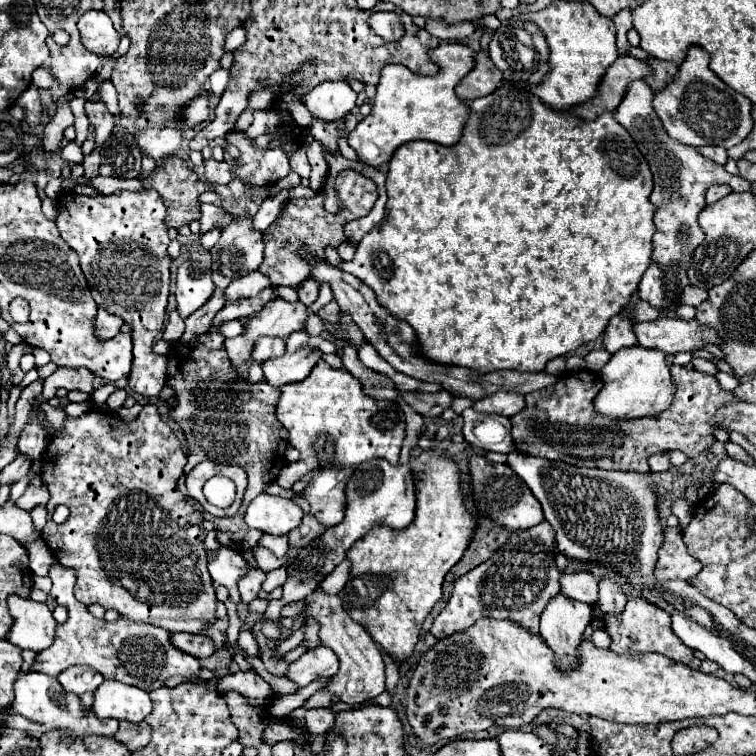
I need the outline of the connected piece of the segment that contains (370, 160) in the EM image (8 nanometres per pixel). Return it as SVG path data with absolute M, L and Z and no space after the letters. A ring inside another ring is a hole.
M441 43L431 49L431 61L439 65L437 75L419 75L403 65L383 67L371 113L349 135L349 145L363 163L381 167L389 163L391 155L401 145L415 139L439 143L443 147L451 147L459 141L471 109L457 97L455 87L461 77L475 67L475 51L461 43Z

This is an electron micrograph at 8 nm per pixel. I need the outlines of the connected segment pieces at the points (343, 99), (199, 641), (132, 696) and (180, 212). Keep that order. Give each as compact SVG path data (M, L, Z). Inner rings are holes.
M325 81L305 97L305 107L313 117L337 123L337 129L343 131L345 117L353 111L355 101L357 93L345 81Z
M175 633L171 637L173 645L185 653L191 653L197 659L211 657L215 653L215 643L209 635L193 635L193 633Z
M103 681L95 691L93 711L101 717L139 723L151 713L149 693L119 681Z
M169 156L164 163L159 163L153 173L149 175L139 175L137 177L143 187L151 187L155 191L159 191L159 195L163 197L163 203L167 207L167 227L183 227L183 225L189 225L191 221L197 221L199 219L199 209L201 209L201 193L205 191L211 191L211 187L207 183L203 183L199 179L199 175L187 167L187 163L177 156Z

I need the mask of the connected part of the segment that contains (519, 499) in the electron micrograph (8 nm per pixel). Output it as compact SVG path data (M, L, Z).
M473 455L469 461L471 467L471 481L473 481L473 499L477 509L493 511L493 521L499 525L505 525L507 529L529 529L543 521L543 511L539 501L533 497L533 493L527 489L525 481L509 467L509 465L489 465L485 457Z

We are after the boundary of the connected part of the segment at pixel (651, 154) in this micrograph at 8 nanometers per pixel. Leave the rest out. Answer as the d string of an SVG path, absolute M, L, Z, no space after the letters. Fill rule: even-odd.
M633 81L627 89L627 95L619 109L615 111L615 119L629 131L633 141L637 143L637 149L643 153L647 159L651 173L653 173L653 193L651 193L651 203L655 205L655 225L657 233L653 237L653 263L661 267L661 279L663 279L663 289L675 289L677 293L683 293L683 289L689 285L687 279L687 269L693 259L693 251L703 243L705 234L699 223L697 215L706 206L705 193L712 185L717 183L727 183L733 191L743 193L749 191L751 181L743 177L735 177L727 173L721 165L713 163L711 159L703 157L697 147L683 145L667 135L663 129L663 123L659 121L657 113L653 111L653 91L645 81ZM671 265L683 265L683 269L677 269L675 273L675 285L665 283L665 273L671 269Z

